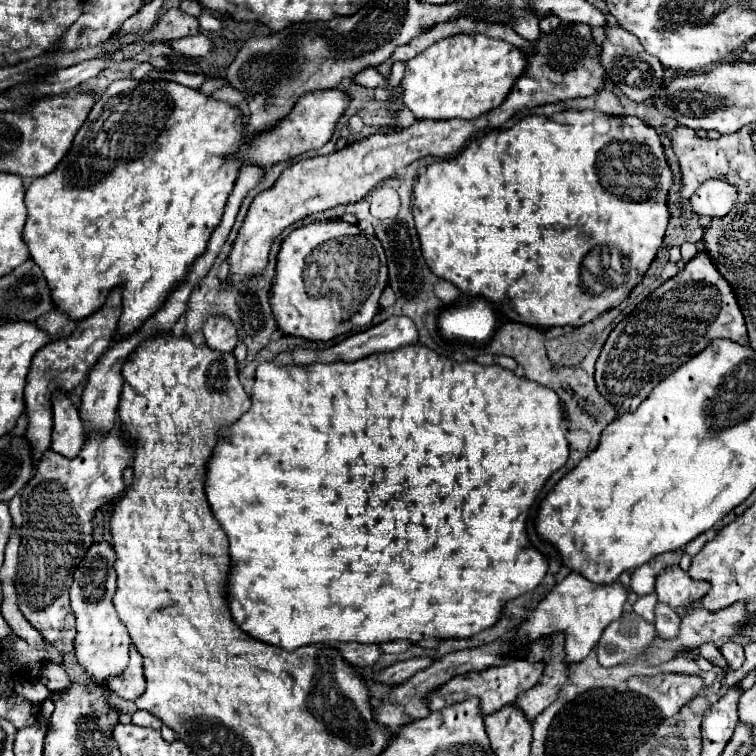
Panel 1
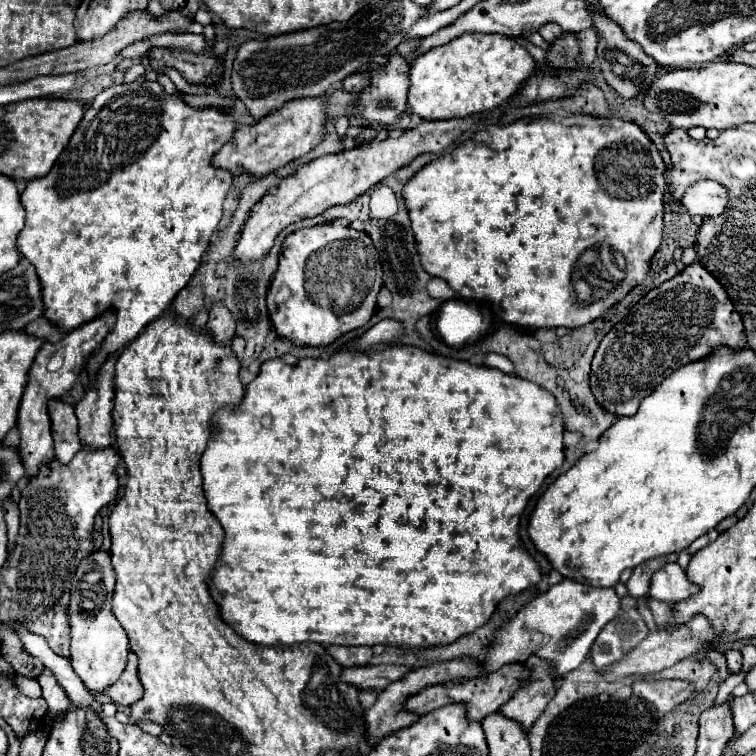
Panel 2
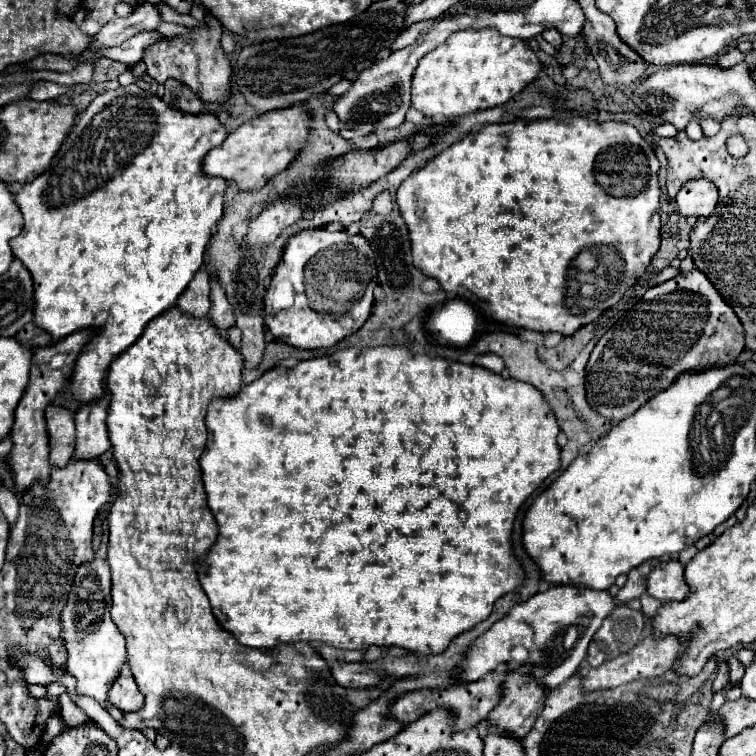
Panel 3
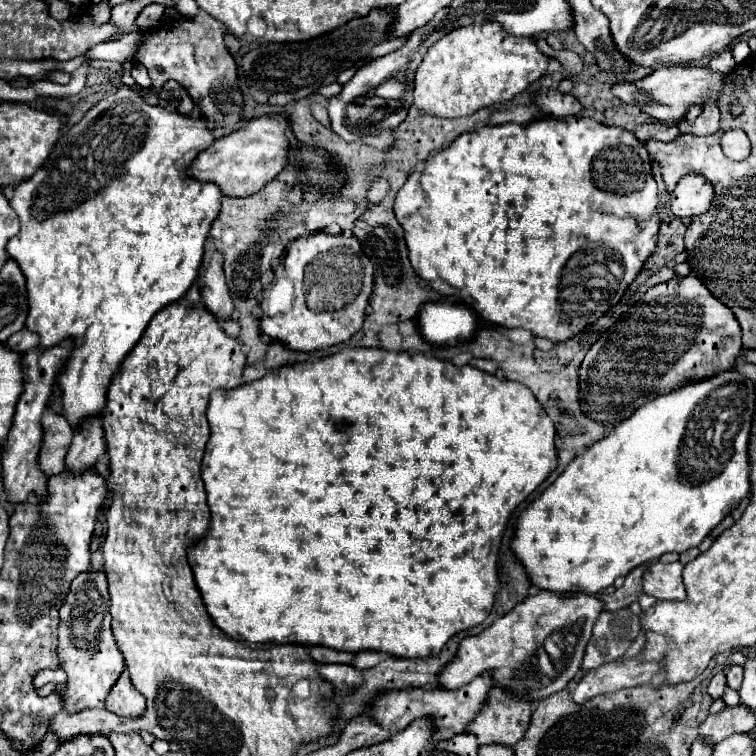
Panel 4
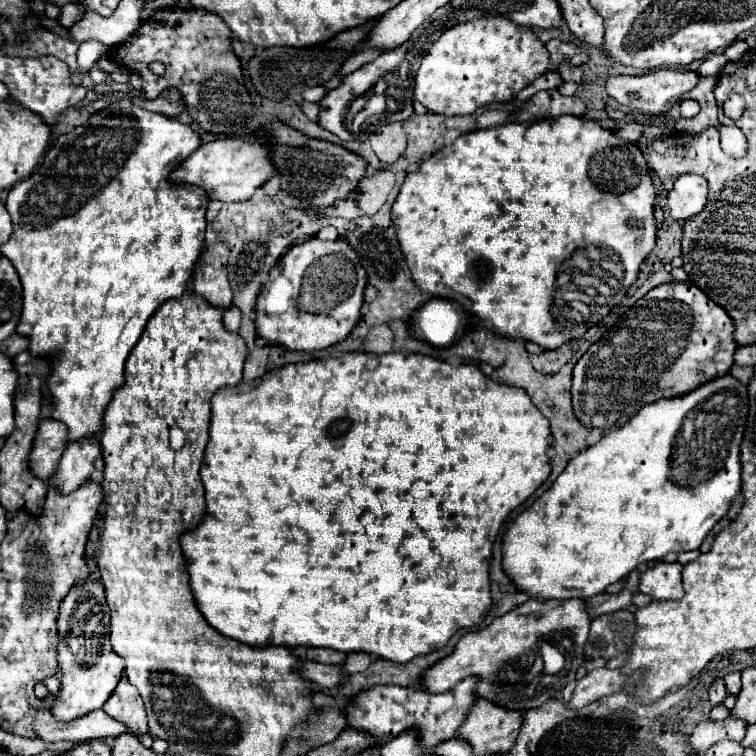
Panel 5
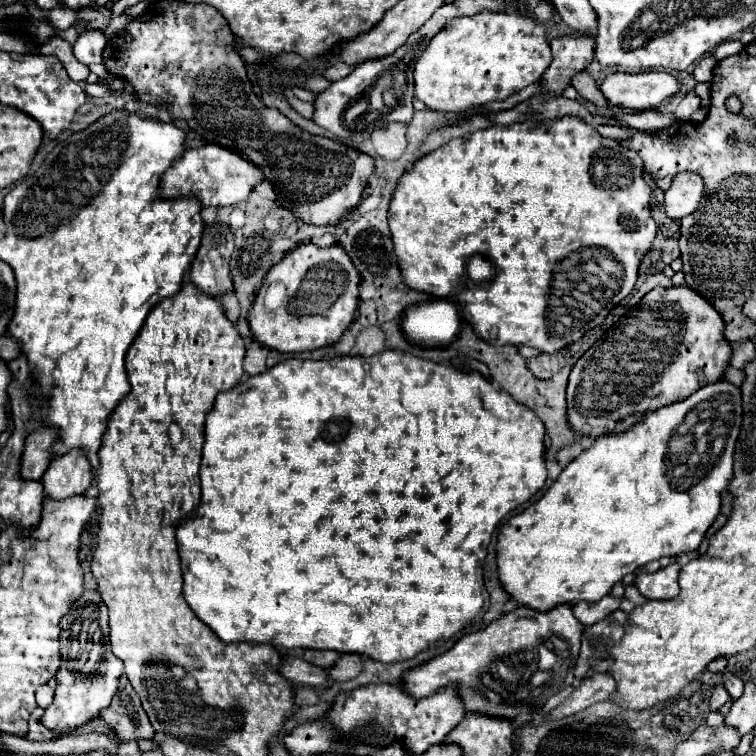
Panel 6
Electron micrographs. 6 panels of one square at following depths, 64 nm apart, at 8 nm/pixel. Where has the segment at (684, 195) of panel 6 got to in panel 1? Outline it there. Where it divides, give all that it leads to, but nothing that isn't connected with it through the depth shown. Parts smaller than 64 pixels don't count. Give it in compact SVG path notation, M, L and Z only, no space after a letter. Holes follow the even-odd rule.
M708 180L690 196L692 212L700 216L726 216L736 204L736 188L722 180Z

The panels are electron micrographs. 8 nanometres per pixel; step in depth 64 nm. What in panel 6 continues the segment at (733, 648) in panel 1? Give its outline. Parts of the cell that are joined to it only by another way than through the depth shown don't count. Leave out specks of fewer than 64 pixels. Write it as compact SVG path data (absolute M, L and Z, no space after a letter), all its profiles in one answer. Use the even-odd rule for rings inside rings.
M730 676L730 678L726 678L724 688L730 692L732 700L736 700L736 698L738 698L738 696L744 692L744 682L742 682L738 676Z

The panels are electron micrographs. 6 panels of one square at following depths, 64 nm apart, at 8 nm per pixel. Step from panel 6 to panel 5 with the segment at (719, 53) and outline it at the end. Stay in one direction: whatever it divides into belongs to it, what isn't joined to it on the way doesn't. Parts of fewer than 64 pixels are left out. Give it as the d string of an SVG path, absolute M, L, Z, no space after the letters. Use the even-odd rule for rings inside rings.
M736 40L732 46L728 46L728 48L724 48L724 56L728 58L728 60L740 60L742 56L744 56L744 52L748 50L748 44L744 42L744 40Z

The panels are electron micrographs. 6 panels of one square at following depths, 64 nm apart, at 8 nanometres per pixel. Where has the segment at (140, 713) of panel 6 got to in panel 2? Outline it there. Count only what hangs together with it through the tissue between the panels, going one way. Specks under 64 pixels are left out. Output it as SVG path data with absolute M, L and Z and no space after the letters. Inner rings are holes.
M128 654L128 664L120 676L120 680L112 686L108 686L106 696L114 702L114 704L122 704L122 706L132 706L134 702L138 702L142 698L142 688L140 688L140 678L136 678L136 656Z

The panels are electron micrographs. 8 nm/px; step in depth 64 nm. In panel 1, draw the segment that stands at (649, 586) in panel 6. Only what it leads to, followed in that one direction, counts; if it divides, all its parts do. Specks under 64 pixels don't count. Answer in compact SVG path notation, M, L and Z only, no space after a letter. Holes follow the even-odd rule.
M670 566L656 576L656 596L658 602L672 606L674 610L682 612L686 604L692 604L704 596L708 584L692 580L680 566Z

